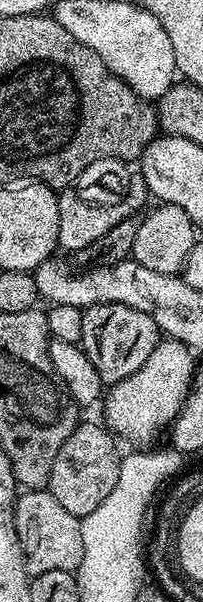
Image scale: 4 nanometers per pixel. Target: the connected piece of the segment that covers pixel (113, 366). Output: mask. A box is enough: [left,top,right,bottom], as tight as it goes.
[81,303,160,385]

